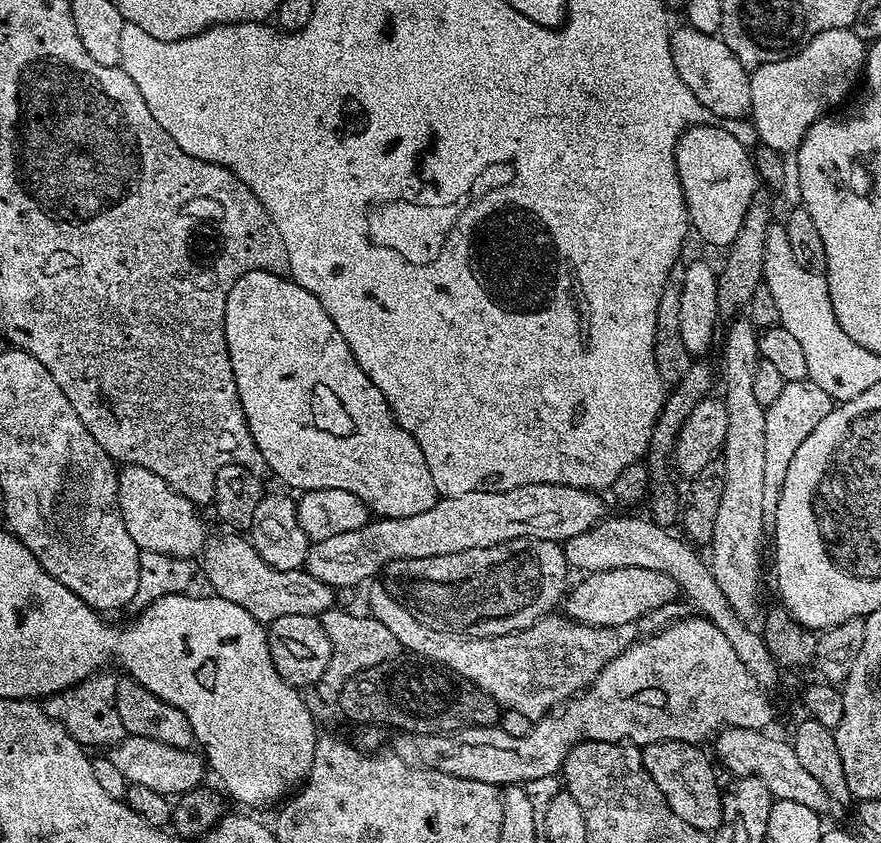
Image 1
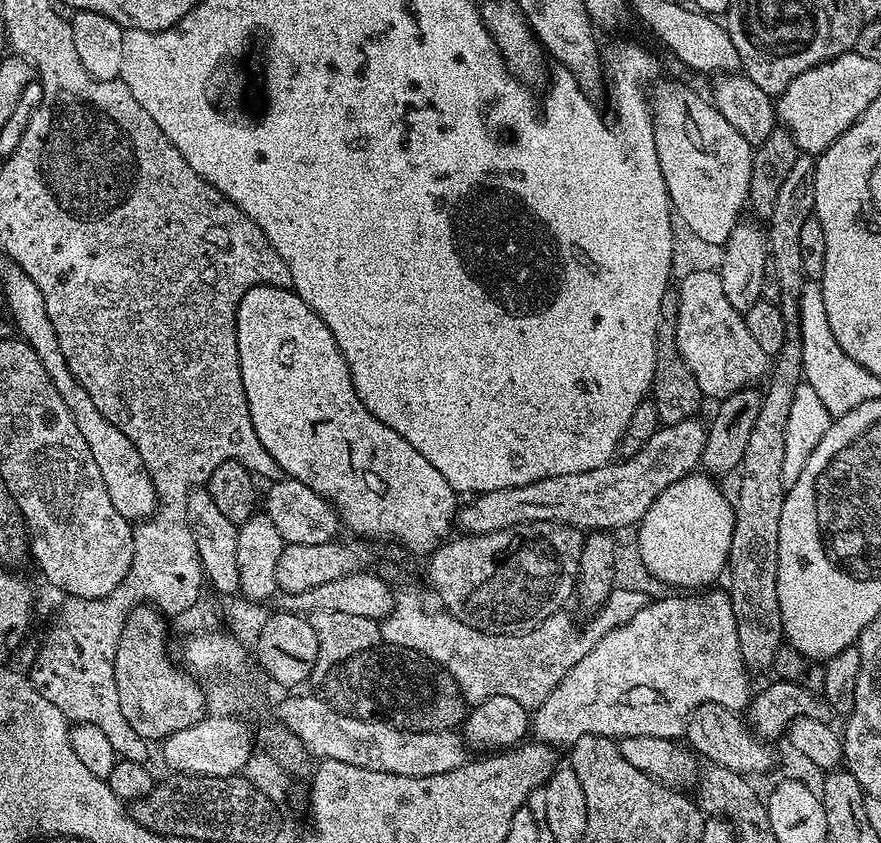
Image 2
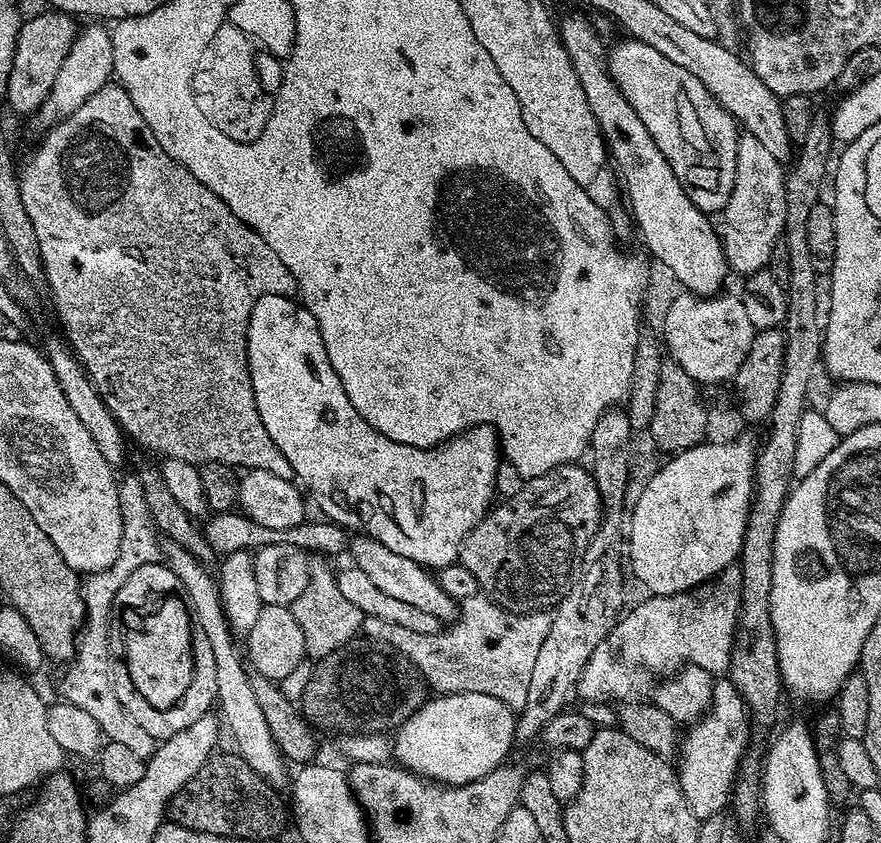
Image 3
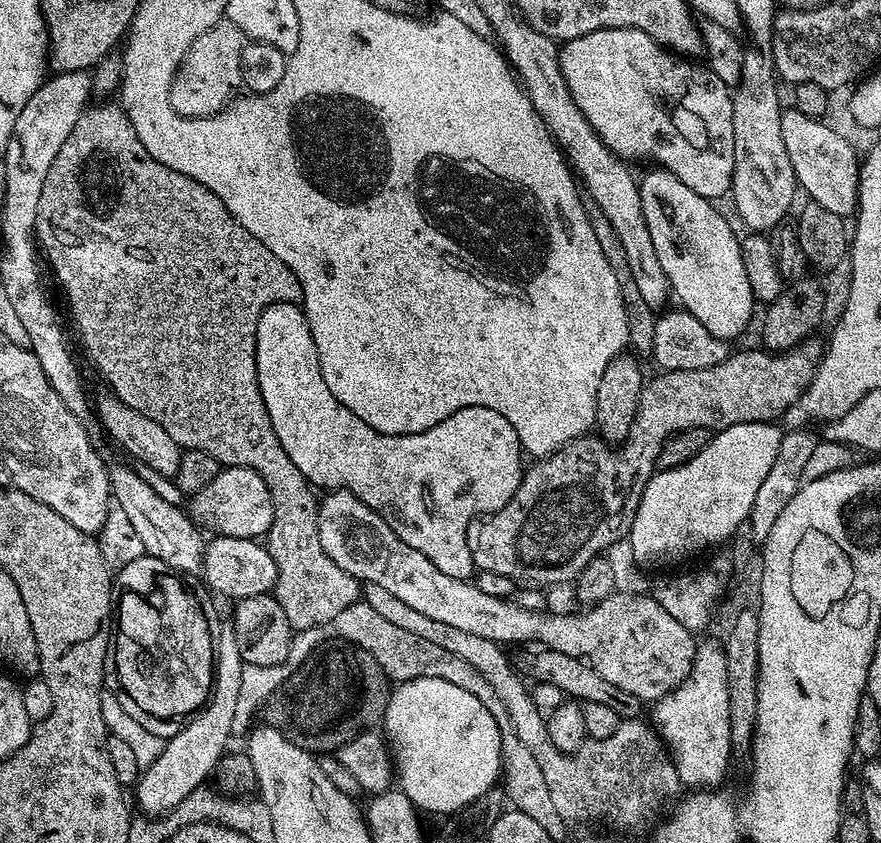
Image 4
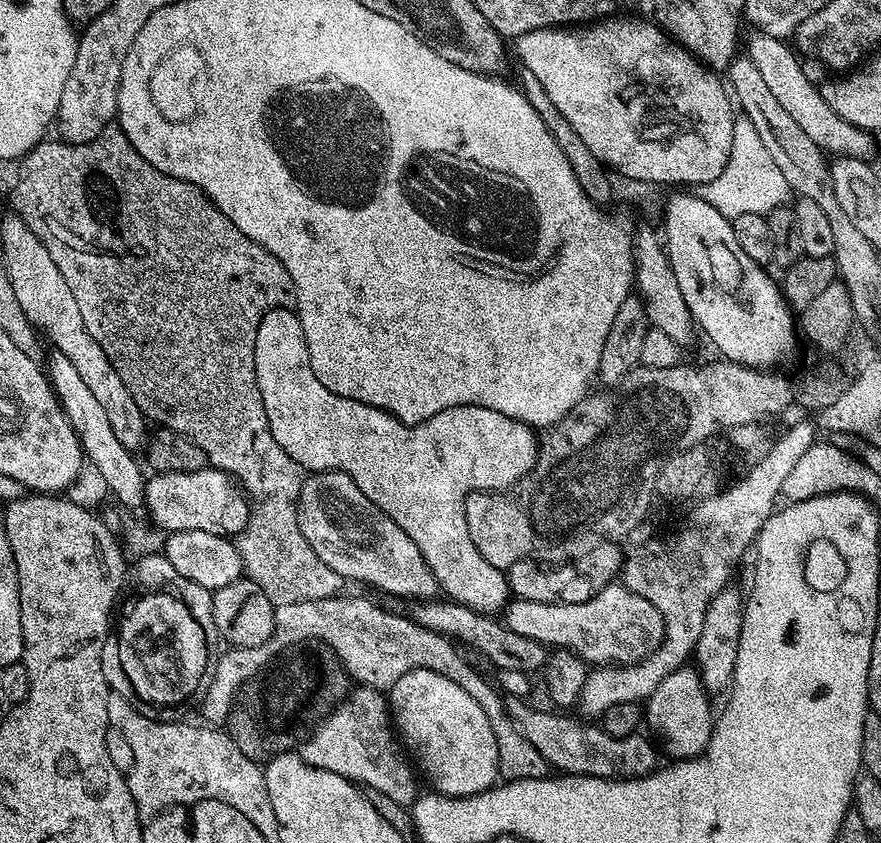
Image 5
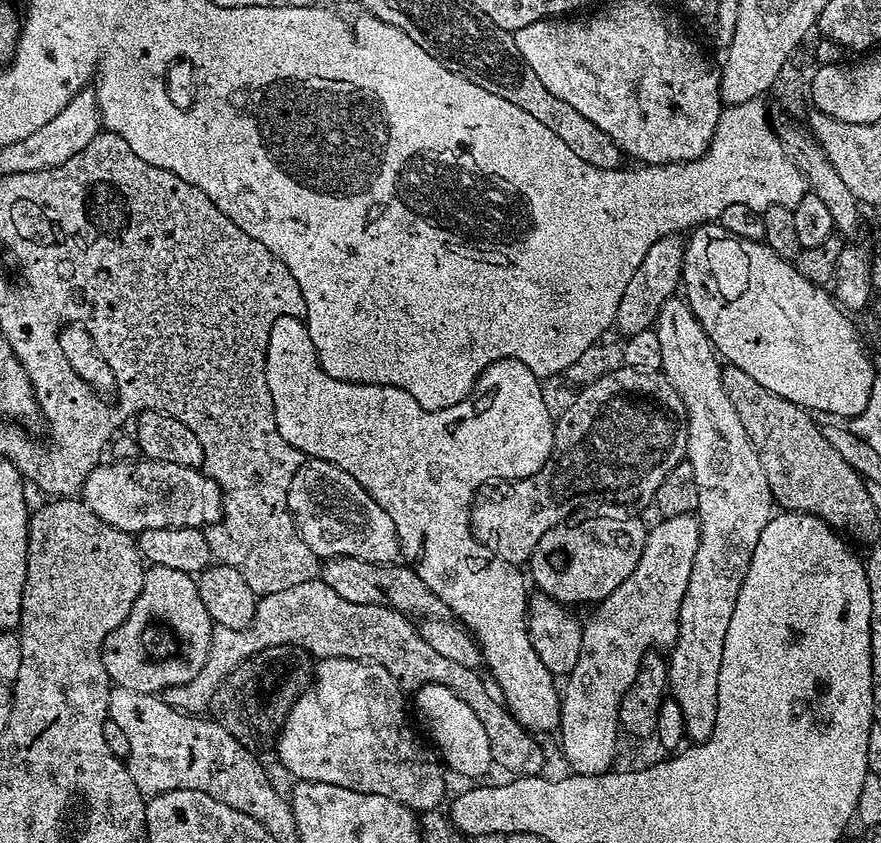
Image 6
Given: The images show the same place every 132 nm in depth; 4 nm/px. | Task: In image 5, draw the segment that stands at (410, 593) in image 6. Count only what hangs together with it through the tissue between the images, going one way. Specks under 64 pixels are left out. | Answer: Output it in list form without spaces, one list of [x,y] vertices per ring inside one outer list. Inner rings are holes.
[[[429,598],[417,603],[413,608],[416,609],[410,612],[410,616],[416,623],[426,630],[437,632],[439,636],[455,638],[465,649],[468,647],[481,652],[492,663],[493,669],[505,668],[535,674],[534,672],[539,673],[546,663],[545,645],[539,644],[537,640],[522,638],[522,634],[514,634],[514,630],[510,630],[507,623],[495,615],[475,612],[473,608],[467,608],[465,604],[457,604],[447,598]]]

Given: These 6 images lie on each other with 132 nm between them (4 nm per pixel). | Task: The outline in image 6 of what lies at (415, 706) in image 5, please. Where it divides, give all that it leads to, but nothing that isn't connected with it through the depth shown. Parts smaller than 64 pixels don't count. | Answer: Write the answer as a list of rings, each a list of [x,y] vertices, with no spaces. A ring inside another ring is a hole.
[[[428,683],[424,684],[423,687],[420,689],[417,689],[415,691],[414,696],[416,696],[416,708],[414,704],[414,710],[416,713],[416,710],[429,734],[429,736],[432,738],[431,743],[435,746],[435,749],[437,750],[437,753],[439,754],[439,757],[443,760],[443,763],[451,770],[451,768],[458,774],[462,776],[466,776],[468,778],[476,778],[478,776],[484,775],[489,769],[493,767],[492,763],[492,755],[490,754],[490,742],[489,738],[486,737],[486,730],[483,729],[482,722],[479,721],[478,716],[474,714],[474,710],[470,708],[470,706],[467,706],[466,702],[462,701],[462,698],[458,698],[456,694],[452,690],[450,690],[449,687],[442,686],[438,683]]]

